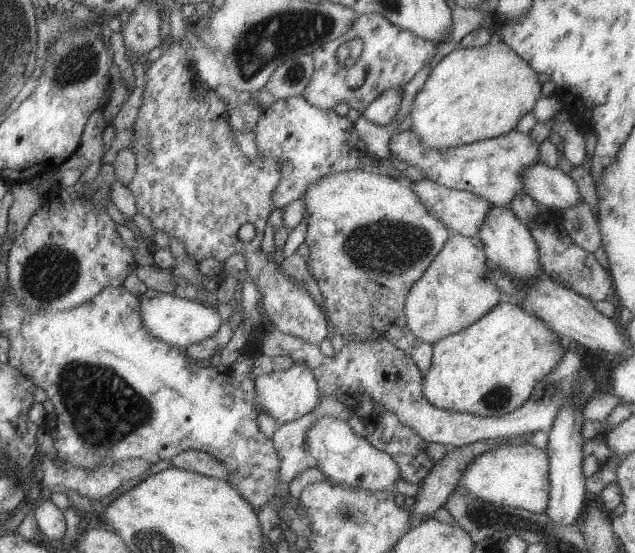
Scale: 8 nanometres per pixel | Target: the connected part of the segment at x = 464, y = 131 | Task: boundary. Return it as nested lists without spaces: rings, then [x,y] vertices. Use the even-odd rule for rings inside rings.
[[[492,38],[478,48],[455,46],[451,53],[444,55],[433,67],[413,99],[408,113],[411,119],[409,130],[413,130],[430,148],[437,150],[491,139],[515,130],[519,119],[531,112],[535,101],[542,97],[540,89],[537,73],[503,40]]]

